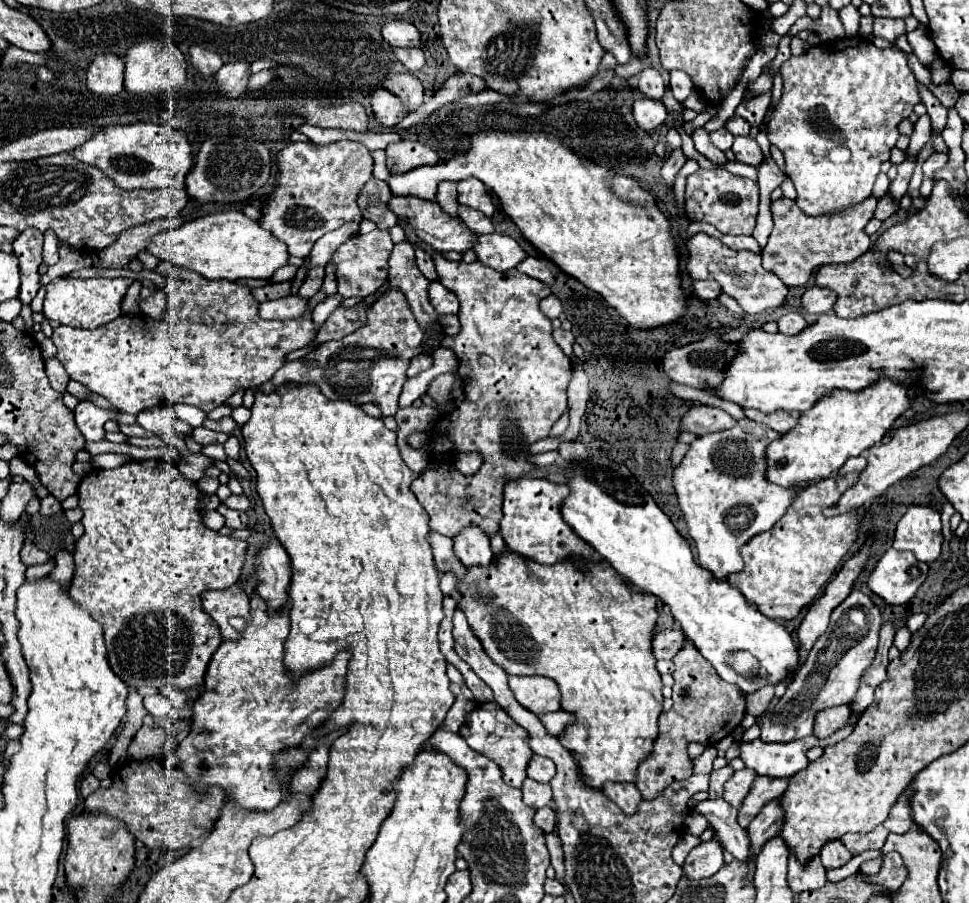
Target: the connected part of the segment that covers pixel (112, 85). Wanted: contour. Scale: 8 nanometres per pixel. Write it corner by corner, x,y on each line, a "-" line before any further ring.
114,53
94,55
86,67
86,83
96,95
118,95
124,89
124,61

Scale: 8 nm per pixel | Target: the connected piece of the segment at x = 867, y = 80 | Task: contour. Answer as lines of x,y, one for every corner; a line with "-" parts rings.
844,37
810,47
798,57
790,57
782,63
780,75
784,89
768,123
768,141
784,153
786,175
798,191
798,207
802,207
806,215
822,215
862,203
862,199
872,195
880,165
890,159
890,151
900,137
898,123
908,119
922,101
906,53
894,47
878,49
862,37

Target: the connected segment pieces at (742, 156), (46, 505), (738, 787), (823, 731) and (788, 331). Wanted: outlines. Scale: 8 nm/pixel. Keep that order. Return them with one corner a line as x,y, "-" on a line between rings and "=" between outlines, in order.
748,135
734,139
732,153
734,153
734,159
736,161
746,163
746,165
752,165
752,167
758,167
762,163
762,159
764,159
760,145
752,137
748,137
=
46,495
44,499
40,499
42,501
42,507
40,507
40,513
42,515
56,515
62,507
60,507
60,503
58,503
58,499
54,497
54,495
=
740,769
740,771
734,771
732,779
726,781
726,789
724,789
724,799
732,805
732,807
740,807
744,797
748,795
750,791
750,783
754,781
754,771
746,771
746,769
=
846,705
822,709
814,721
814,735
830,735
830,733
838,731
846,723
846,719
848,719
848,707
=
786,313
780,321
778,321
778,331
784,335
798,335
806,329
806,319
800,313

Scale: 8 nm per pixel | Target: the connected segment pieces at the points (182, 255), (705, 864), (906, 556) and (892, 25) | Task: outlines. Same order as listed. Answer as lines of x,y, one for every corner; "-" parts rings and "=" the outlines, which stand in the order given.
224,211
188,221
180,229
162,231
150,239
148,253
174,265
198,271
206,279
270,279
276,269
288,265
288,247
242,211
=
712,839
708,843
700,843
688,853
682,871
686,879
704,879
714,875
722,865
724,865
722,847
716,839
=
888,549
882,559
876,563
870,579
868,579
868,587
872,589
872,593
876,593
878,597
882,597
888,605
908,605
910,599
916,595
918,587
924,583
928,575
928,565
918,561
914,557
914,553
910,551
896,551
896,549
=
874,19
874,37
896,41
904,33
902,19

